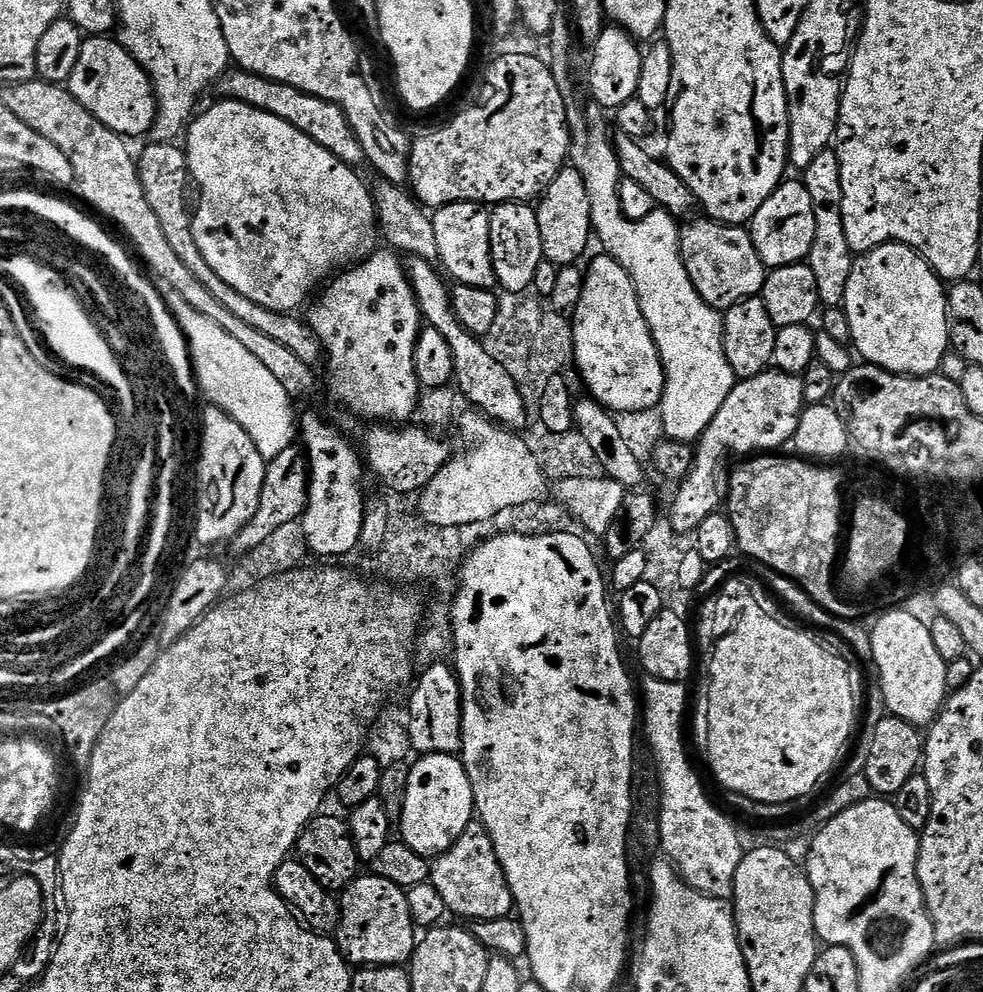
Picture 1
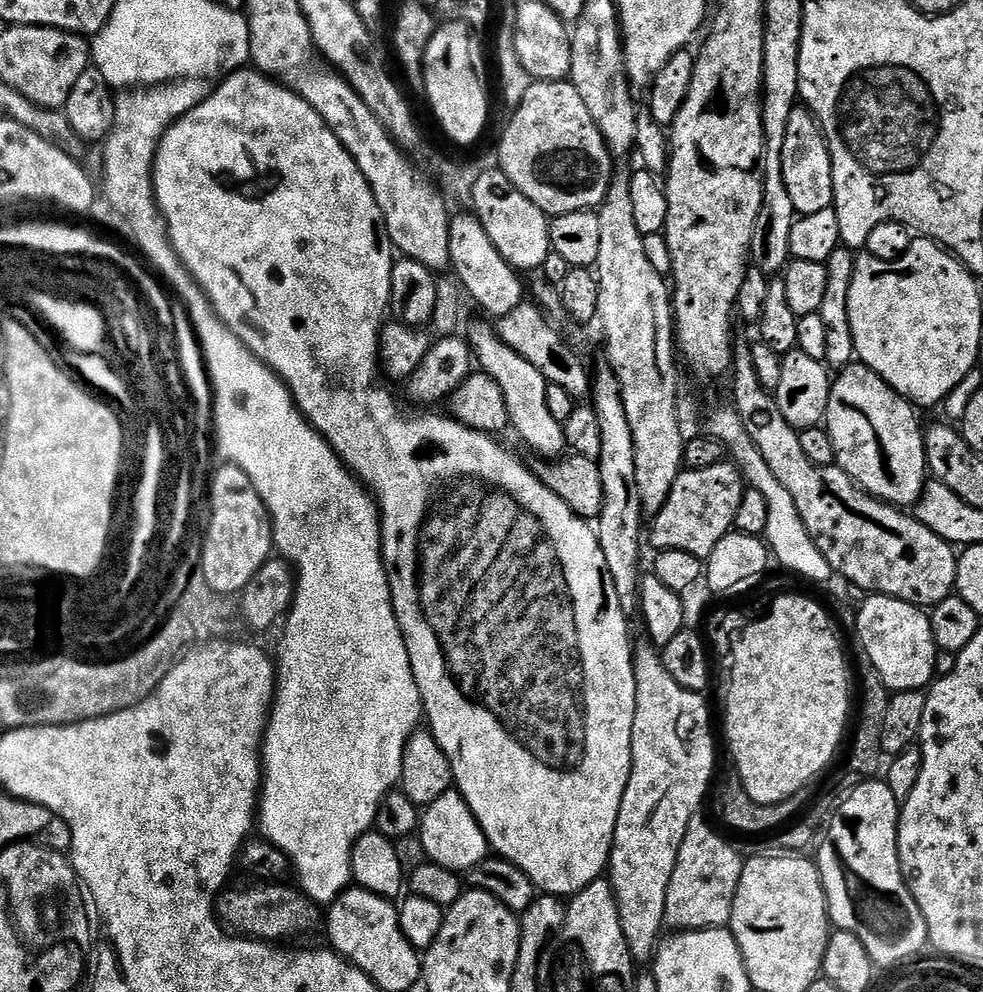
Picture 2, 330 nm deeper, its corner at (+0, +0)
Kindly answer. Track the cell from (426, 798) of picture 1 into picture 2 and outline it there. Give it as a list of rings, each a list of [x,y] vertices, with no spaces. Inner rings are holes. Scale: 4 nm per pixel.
[[[455,790],[442,793],[432,804],[423,809],[422,819],[418,825],[420,844],[429,861],[450,868],[457,874],[467,873],[468,869],[478,866],[489,859],[490,845],[480,829],[480,823],[474,818],[464,797]]]

